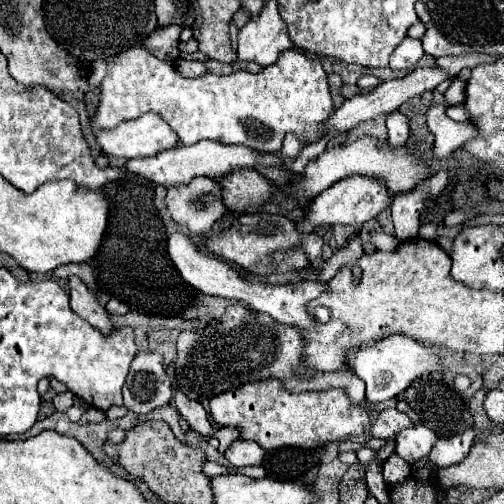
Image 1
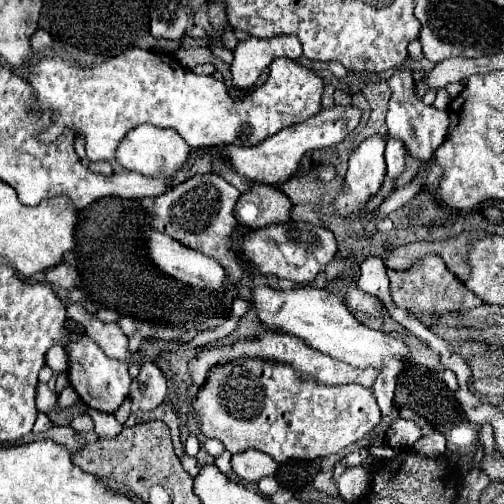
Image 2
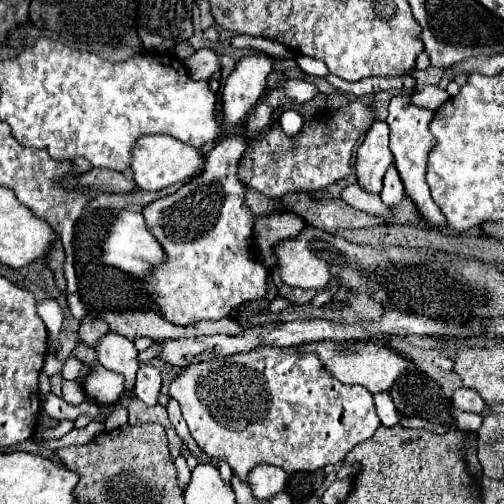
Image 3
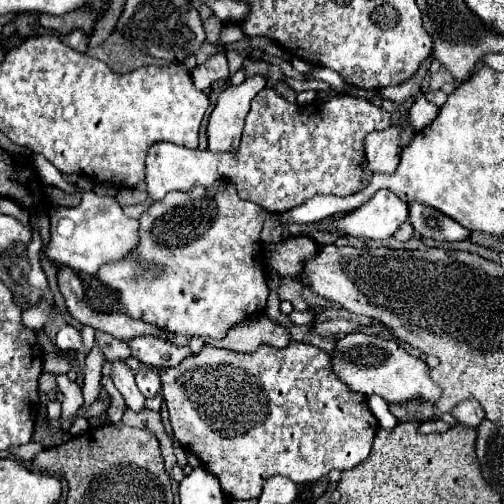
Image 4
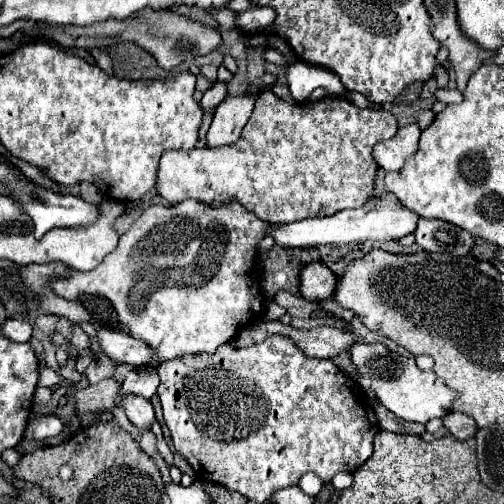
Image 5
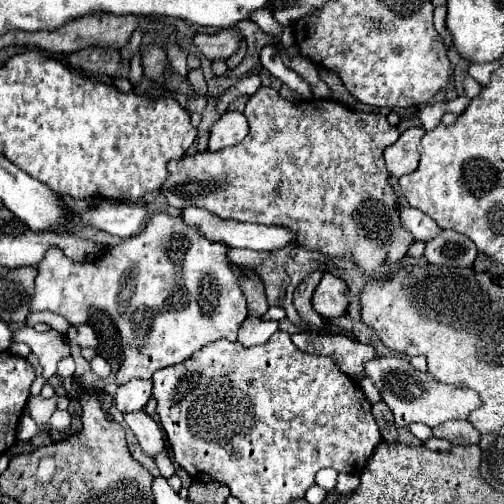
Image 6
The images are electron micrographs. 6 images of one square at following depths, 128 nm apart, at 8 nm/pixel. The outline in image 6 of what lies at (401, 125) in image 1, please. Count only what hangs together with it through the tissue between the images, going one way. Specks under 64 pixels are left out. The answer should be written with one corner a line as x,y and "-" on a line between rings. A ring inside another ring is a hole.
190,206
182,210
182,220
190,228
196,228
204,238
212,242
222,242
230,248
250,248
250,250
276,250
290,244
292,232
280,226
260,226
236,220
222,220
216,214
-
400,208
400,218
402,218
402,226
410,230
414,240
428,242
432,236
440,236
442,232
442,228
430,216
426,216
416,208

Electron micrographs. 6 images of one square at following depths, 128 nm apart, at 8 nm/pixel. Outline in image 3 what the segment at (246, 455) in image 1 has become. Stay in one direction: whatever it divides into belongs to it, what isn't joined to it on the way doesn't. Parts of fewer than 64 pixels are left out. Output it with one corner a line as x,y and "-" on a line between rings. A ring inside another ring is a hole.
258,464
250,476
248,476
248,484
254,492
254,496
258,500
266,500
270,502
270,498
274,498
278,492
282,492
286,488
286,472
276,468
276,466
268,466
268,464

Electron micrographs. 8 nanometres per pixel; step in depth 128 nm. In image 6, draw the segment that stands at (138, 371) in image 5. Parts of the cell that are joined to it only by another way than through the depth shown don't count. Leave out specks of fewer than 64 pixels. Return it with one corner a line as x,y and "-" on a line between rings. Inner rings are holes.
130,380
128,384
120,386
114,398
116,408
122,414
130,414
142,410
152,396
152,380

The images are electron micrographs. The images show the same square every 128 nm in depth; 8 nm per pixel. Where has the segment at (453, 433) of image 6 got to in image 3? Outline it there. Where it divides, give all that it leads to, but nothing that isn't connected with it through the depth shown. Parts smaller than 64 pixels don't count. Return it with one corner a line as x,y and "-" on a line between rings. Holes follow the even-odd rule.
458,388
452,396
452,404
462,412
476,412
476,392

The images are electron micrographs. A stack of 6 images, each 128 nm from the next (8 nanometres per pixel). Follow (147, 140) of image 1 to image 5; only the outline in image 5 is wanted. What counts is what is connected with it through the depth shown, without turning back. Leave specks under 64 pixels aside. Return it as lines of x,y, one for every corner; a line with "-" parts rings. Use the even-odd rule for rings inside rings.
264,90
258,94
254,112
236,144
164,152
160,158
156,188
158,194
170,204
192,198
212,208
220,208
236,200
264,222
296,222
304,218
332,216
346,208
362,208
362,204
374,198
378,164
372,150
378,142
390,140
396,130
396,118
384,108
358,108
346,98
338,96
326,96
316,102
306,100
300,104
288,104
274,92

